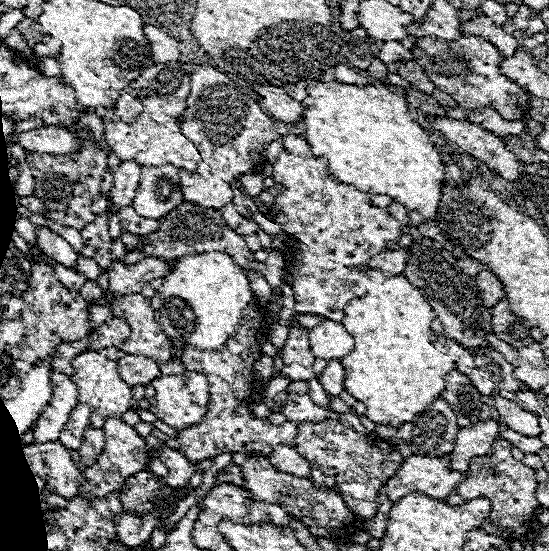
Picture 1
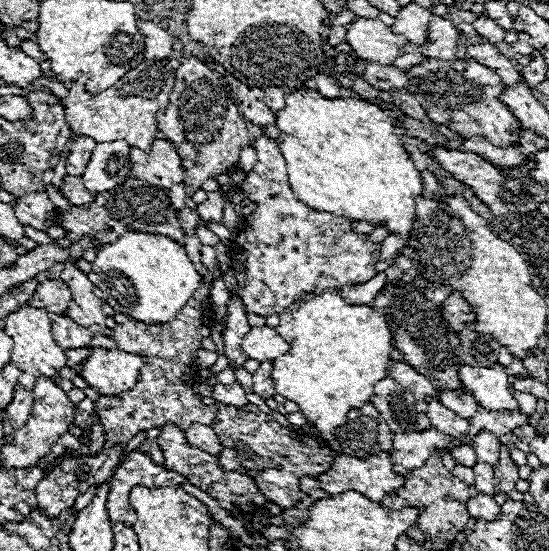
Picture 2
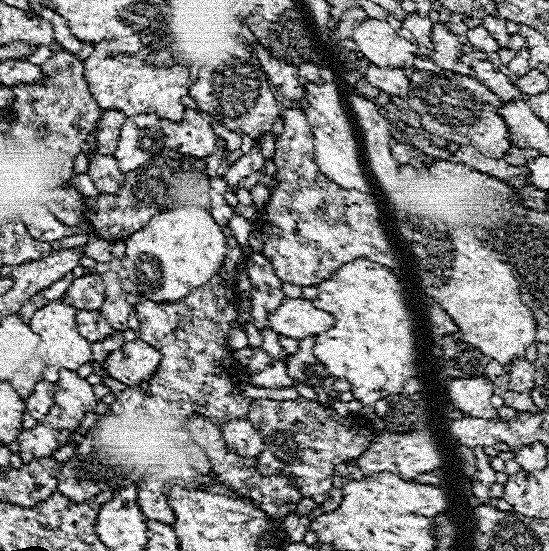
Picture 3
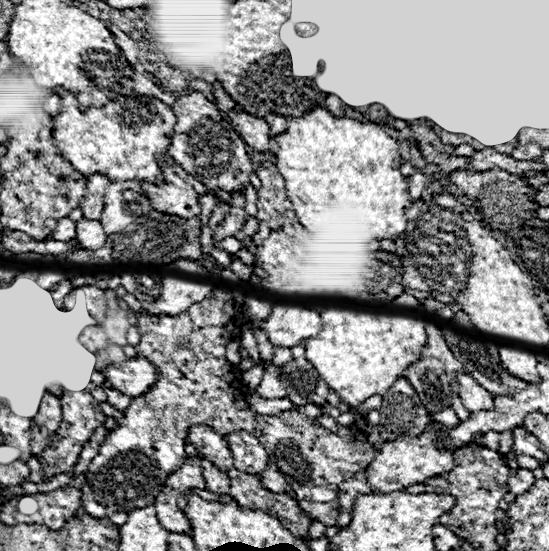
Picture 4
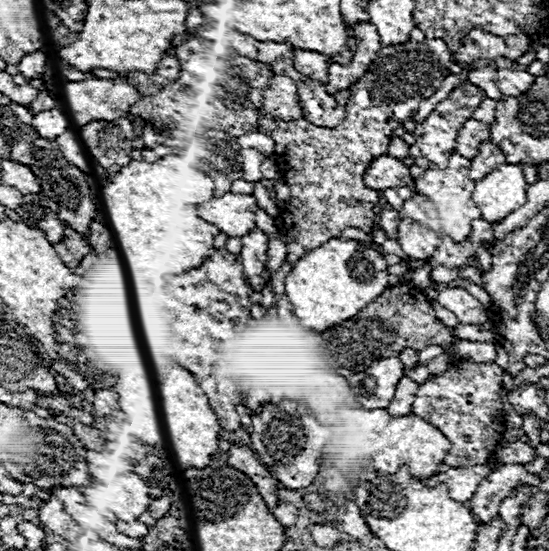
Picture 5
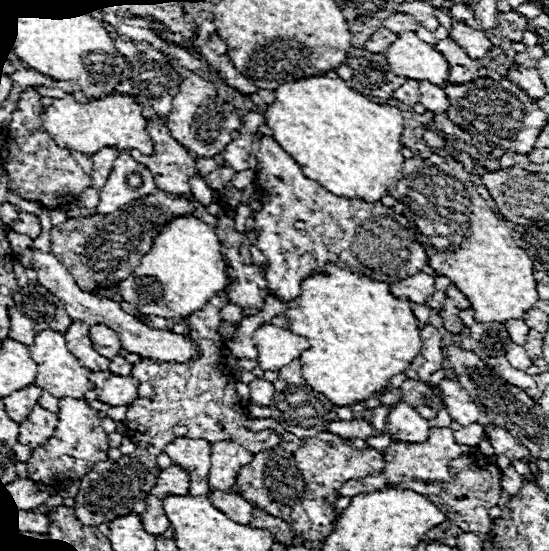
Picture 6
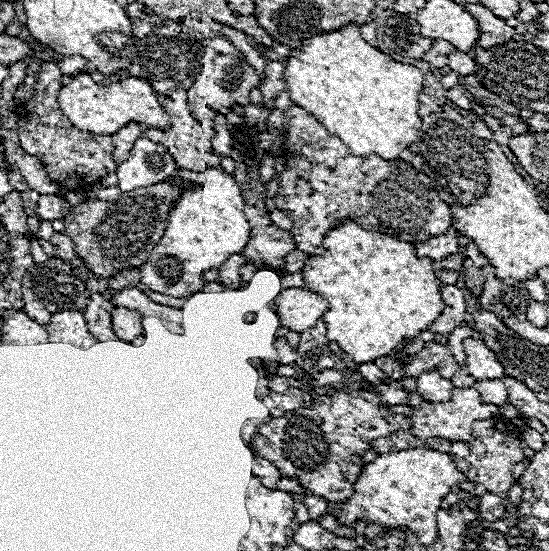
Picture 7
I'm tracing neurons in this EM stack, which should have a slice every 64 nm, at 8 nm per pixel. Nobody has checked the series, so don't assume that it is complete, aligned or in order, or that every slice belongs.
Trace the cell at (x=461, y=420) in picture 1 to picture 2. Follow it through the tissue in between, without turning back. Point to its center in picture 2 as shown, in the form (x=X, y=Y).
(x=395, y=402)

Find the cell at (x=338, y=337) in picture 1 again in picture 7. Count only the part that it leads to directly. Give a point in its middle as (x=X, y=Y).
(x=298, y=309)

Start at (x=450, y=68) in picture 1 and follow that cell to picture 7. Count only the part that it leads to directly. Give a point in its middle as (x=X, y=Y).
(x=521, y=73)

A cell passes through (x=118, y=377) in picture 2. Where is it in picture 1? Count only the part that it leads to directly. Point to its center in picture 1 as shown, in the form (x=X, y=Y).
(x=181, y=401)

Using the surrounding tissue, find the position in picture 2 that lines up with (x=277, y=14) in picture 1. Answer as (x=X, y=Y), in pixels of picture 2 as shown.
(x=264, y=16)

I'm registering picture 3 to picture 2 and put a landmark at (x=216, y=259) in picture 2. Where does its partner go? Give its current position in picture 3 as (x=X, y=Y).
(x=242, y=230)

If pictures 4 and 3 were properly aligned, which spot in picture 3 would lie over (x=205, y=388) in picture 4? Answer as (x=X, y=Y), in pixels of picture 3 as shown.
(x=201, y=374)

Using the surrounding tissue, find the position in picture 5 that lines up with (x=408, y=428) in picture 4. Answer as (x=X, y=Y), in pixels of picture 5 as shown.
(x=103, y=126)

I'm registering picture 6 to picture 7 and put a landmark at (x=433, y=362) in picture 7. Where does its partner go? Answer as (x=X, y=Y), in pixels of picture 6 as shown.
(x=411, y=402)

